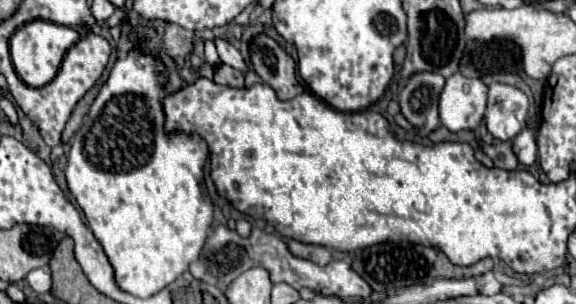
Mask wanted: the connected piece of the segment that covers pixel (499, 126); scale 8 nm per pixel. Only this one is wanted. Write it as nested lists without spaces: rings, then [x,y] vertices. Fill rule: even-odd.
[[[503,83],[489,85],[489,103],[485,111],[485,121],[489,133],[495,139],[499,141],[513,139],[527,123],[527,109],[529,99],[521,89]]]

